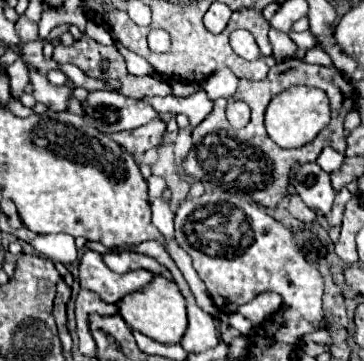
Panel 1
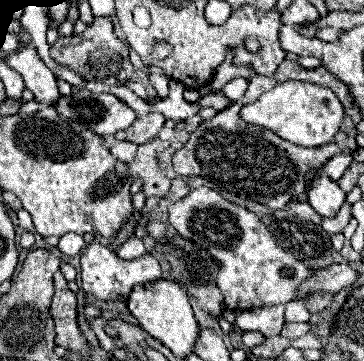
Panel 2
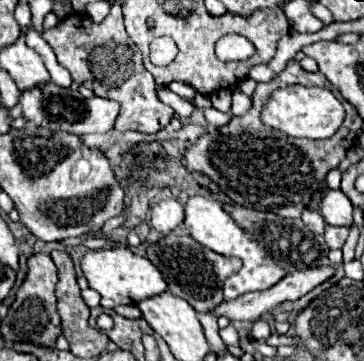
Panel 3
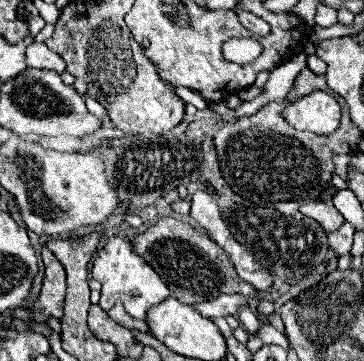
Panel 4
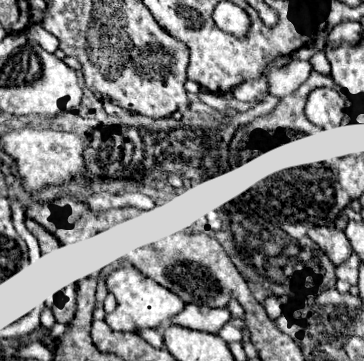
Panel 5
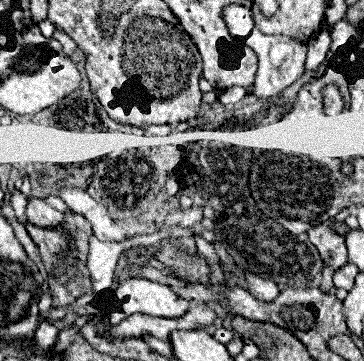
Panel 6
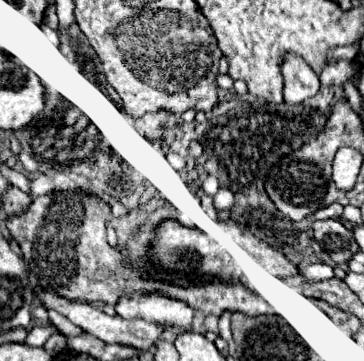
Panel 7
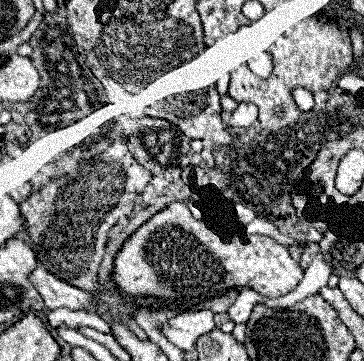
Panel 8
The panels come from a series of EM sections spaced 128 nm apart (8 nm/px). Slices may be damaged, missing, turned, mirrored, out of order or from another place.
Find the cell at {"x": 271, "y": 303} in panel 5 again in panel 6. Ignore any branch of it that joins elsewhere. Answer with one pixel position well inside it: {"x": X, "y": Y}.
{"x": 265, "y": 292}

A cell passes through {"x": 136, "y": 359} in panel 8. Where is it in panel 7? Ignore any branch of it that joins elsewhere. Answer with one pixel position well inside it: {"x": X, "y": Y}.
{"x": 140, "y": 333}

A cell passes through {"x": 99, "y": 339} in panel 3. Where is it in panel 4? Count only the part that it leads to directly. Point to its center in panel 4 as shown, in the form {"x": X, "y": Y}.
{"x": 74, "y": 255}

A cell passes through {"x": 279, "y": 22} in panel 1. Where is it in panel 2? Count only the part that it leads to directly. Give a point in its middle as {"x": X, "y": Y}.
{"x": 301, "y": 12}

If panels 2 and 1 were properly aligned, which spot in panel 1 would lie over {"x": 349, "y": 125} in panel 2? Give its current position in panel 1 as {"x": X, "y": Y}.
{"x": 346, "y": 123}

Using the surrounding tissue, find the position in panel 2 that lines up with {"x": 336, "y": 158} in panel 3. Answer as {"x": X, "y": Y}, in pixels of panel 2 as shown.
{"x": 339, "y": 160}

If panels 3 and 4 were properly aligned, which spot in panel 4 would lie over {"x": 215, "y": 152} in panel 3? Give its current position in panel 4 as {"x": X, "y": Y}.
{"x": 218, "y": 148}

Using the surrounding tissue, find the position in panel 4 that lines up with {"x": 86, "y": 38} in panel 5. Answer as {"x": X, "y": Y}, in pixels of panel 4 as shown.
{"x": 90, "y": 52}

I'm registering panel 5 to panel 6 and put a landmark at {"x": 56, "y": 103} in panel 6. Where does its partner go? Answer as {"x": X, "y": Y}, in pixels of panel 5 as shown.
{"x": 51, "y": 104}

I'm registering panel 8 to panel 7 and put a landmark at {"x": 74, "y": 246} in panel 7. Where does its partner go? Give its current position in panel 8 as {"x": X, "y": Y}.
{"x": 86, "y": 246}

